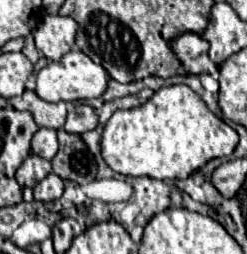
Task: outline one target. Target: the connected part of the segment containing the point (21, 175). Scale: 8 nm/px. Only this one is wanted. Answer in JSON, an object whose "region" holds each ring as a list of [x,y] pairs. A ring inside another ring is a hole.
{"region":[[[29,154],[27,160],[23,160],[23,164],[17,168],[17,182],[19,182],[19,186],[33,188],[49,172],[51,172],[51,162],[49,160],[41,158],[41,156],[35,156],[35,154]]]}

